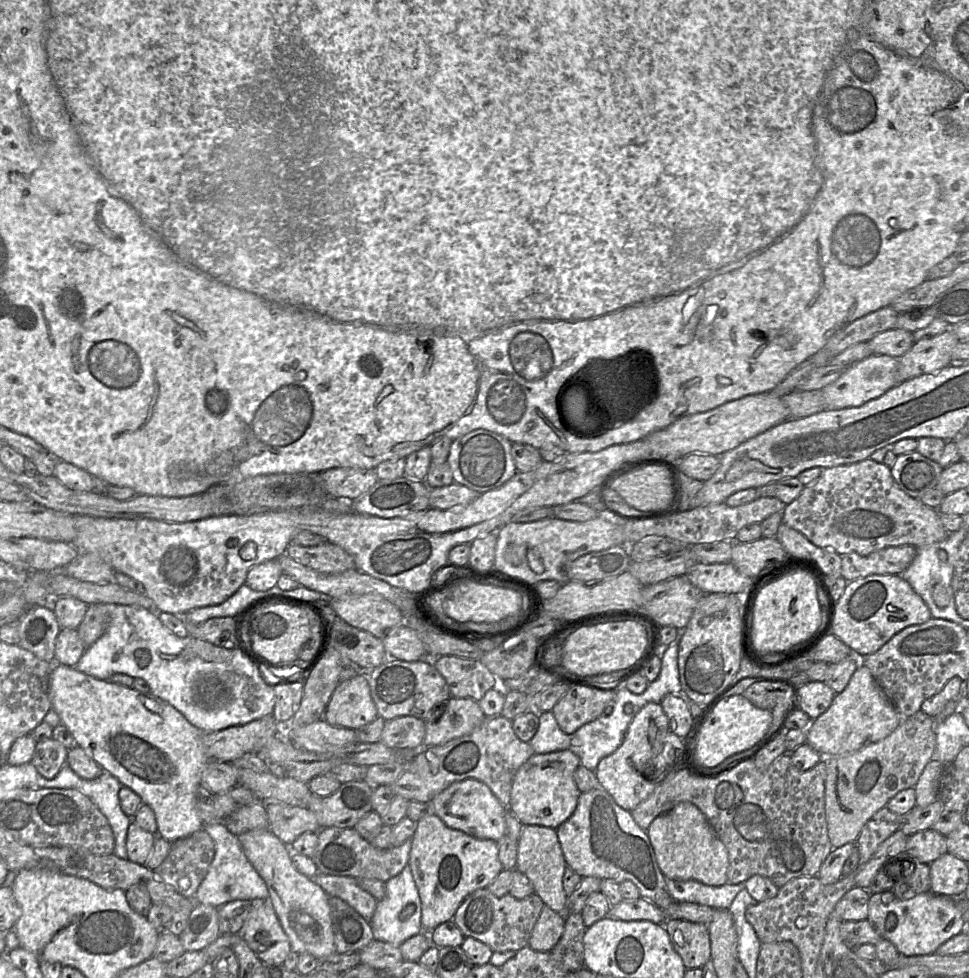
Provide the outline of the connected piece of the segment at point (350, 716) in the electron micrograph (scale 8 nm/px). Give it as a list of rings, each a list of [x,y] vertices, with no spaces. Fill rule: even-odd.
[[[359,672],[336,686],[323,715],[323,719],[332,726],[354,730],[377,717],[378,711],[365,672]]]

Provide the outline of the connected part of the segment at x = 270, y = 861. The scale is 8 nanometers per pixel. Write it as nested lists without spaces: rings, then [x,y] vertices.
[[[269,828],[245,832],[238,839],[247,859],[267,885],[268,901],[290,940],[291,951],[309,953],[320,961],[335,953],[329,896],[312,879],[295,868],[290,846],[283,843]]]

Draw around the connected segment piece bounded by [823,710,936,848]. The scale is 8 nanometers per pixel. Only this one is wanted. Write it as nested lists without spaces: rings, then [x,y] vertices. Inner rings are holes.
[[[922,711],[903,718],[899,726],[886,738],[864,748],[826,759],[825,813],[827,830],[833,848],[855,842],[865,823],[898,792],[914,788],[925,766],[932,760],[936,747],[934,718]]]

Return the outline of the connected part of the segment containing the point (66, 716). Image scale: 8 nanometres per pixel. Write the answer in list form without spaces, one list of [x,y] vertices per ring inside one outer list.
[[[54,664],[52,668],[49,679],[49,698],[52,709],[59,715],[61,724],[65,725],[70,730],[76,740],[76,744],[83,748],[104,771],[115,776],[123,786],[136,792],[141,797],[143,804],[147,804],[153,809],[157,823],[157,836],[161,836],[169,842],[174,842],[203,829],[204,822],[197,811],[197,791],[202,784],[202,772],[210,759],[203,743],[203,732],[191,724],[181,712],[168,702],[151,693],[143,694],[133,687],[125,687],[117,685],[109,680],[98,679],[79,671],[76,667],[70,667],[63,664]]]

